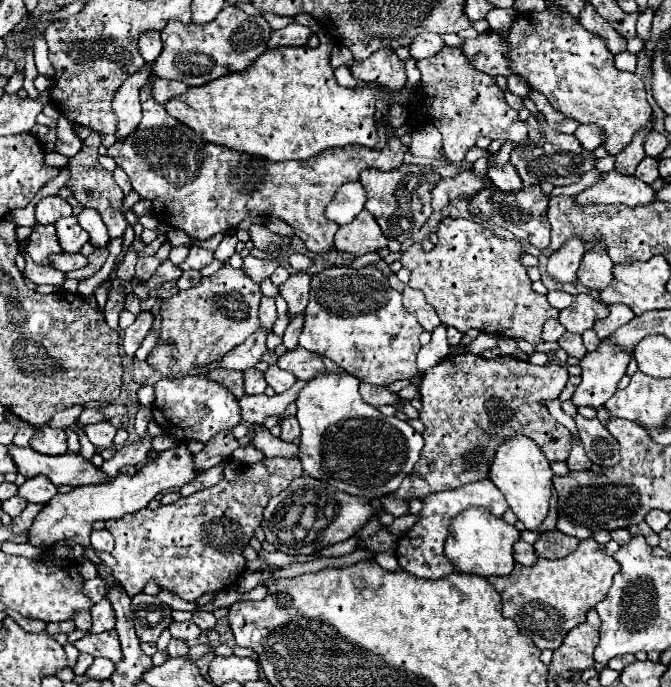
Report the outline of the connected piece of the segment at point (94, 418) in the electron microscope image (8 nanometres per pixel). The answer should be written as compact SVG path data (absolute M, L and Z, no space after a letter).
M84 410L84 412L80 414L78 422L76 422L76 426L78 426L78 432L82 434L82 432L84 432L84 426L96 424L96 422L100 422L100 420L104 420L100 412L96 412L96 410Z

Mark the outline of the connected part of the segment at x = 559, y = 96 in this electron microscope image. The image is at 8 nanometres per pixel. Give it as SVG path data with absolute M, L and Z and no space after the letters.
M552 6L550 12L518 16L506 38L498 40L494 32L484 32L476 40L464 40L462 52L472 60L476 70L490 76L520 74L564 116L600 126L606 134L604 146L612 156L632 140L634 132L646 128L652 116L642 78L634 72L618 70L614 66L614 54L602 38L584 30L580 22L556 10L556 6Z

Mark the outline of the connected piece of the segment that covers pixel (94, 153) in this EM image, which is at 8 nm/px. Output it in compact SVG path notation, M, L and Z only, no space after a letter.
M92 132L84 144L82 150L70 158L68 166L70 166L70 180L68 180L68 188L74 192L74 198L82 204L82 206L90 206L88 204L88 194L92 194L92 206L100 212L106 228L108 228L108 236L110 238L120 238L124 234L124 230L130 226L122 214L122 202L124 202L124 194L120 190L120 186L114 182L112 172L108 172L100 162L98 162L98 146L100 146L100 134Z

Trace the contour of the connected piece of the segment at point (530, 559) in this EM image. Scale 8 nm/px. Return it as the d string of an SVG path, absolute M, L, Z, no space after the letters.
M518 540L514 544L514 560L524 564L524 566L532 566L536 562L536 554L534 554L534 548L530 544L526 544L524 540Z

